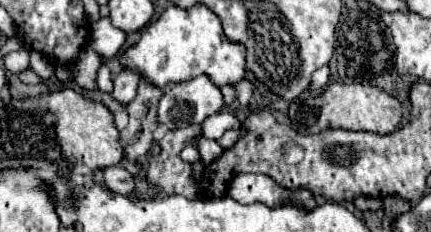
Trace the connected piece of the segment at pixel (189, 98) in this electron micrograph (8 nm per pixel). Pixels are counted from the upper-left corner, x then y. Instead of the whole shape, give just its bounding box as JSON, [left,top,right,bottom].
[159,75,223,129]

